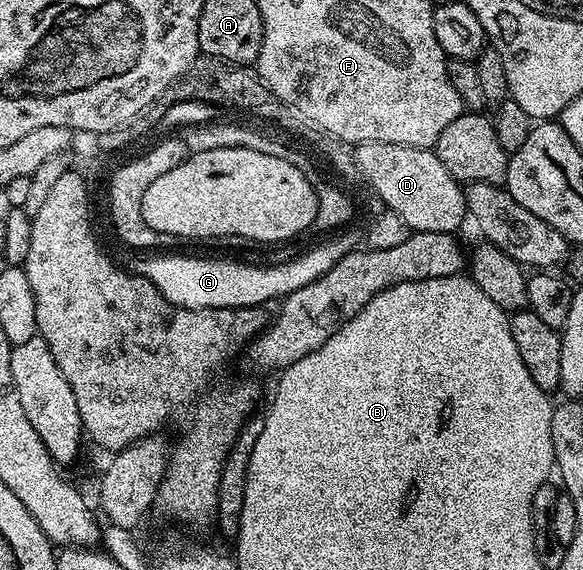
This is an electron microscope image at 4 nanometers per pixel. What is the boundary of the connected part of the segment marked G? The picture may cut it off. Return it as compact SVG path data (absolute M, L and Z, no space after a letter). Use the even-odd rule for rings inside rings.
M344 232L333 233L328 236L333 236L333 238L328 238L325 242L310 247L305 254L298 255L297 253L288 262L273 266L252 265L241 260L227 262L224 258L183 258L180 254L160 254L157 258L141 257L144 259L134 266L134 270L140 277L148 278L150 284L154 284L154 288L158 288L158 292L162 292L162 296L166 296L166 300L170 300L170 304L184 306L188 310L237 310L243 306L263 307L268 304L264 302L274 301L273 303L275 303L277 300L283 300L288 295L298 292L298 288L306 288L306 284L310 284L326 272L330 272L330 268L334 268L334 264L338 264L338 260L342 260L342 256L346 256L361 245L361 235L359 238L356 234L340 233Z

